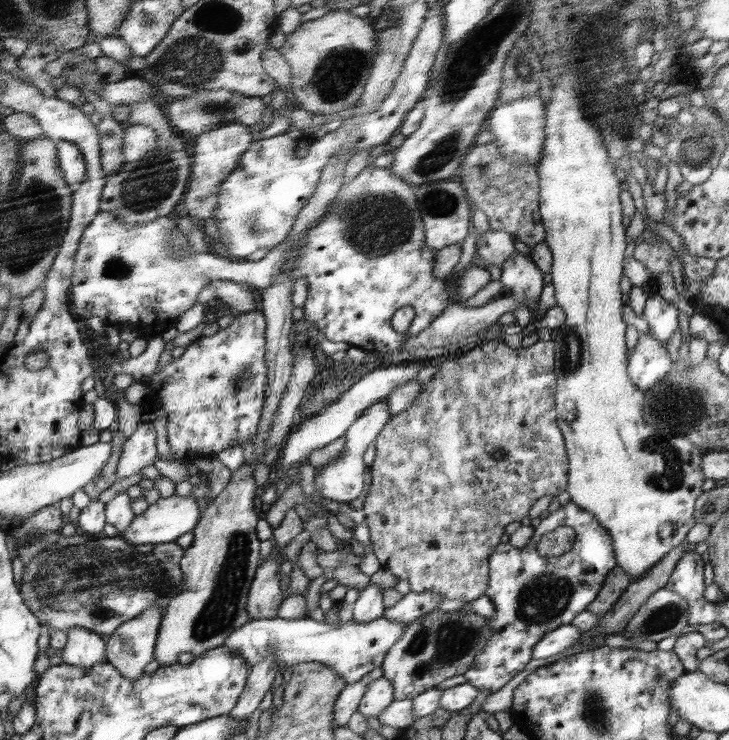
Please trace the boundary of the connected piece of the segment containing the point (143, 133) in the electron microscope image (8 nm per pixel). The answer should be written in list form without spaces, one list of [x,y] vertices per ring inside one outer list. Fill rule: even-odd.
[[[128,125],[125,127],[123,153],[126,163],[140,160],[157,146],[157,134],[149,126]]]

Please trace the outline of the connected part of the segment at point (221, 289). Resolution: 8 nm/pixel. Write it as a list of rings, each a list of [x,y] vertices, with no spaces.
[[[214,280],[210,286],[216,291],[216,298],[230,306],[230,313],[234,316],[258,312],[256,304],[260,302],[260,294],[254,289],[226,280]]]

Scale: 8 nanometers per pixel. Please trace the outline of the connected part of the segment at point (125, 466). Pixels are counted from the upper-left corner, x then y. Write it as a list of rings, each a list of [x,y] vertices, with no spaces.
[[[142,421],[123,442],[116,469],[117,481],[139,473],[145,466],[153,464],[157,456],[156,431],[150,423]]]

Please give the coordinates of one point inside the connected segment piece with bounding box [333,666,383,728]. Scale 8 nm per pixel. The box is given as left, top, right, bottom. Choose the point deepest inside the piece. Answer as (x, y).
(347, 704)

